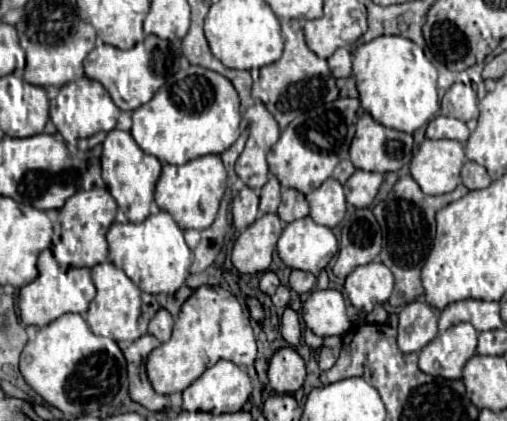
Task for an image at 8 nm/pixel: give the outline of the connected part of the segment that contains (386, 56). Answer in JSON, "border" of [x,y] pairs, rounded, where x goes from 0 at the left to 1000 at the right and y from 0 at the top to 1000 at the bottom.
{"border":[[[751,86],[712,105],[696,133],[696,176],[712,252],[755,299],[815,318],[866,266],[862,166],[807,90]]]}

